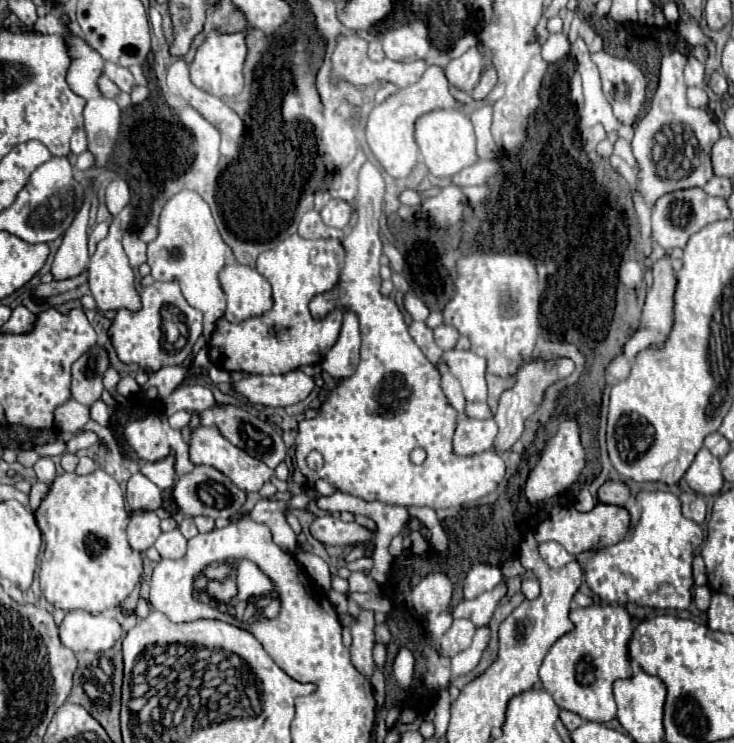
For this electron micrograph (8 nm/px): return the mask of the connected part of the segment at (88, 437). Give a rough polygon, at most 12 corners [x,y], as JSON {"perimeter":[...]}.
{"perimeter":[[93,432],[75,434],[65,442],[67,452],[89,448],[97,442]]}

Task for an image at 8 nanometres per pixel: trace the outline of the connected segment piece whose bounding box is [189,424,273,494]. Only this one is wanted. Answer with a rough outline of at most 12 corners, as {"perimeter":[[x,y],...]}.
{"perimeter":[[215,426],[191,430],[189,458],[213,466],[245,494],[273,470]]}

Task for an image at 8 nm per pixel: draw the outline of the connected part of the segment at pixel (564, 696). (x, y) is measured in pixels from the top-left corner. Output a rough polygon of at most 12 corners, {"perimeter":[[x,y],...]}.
{"perimeter":[[625,606],[573,608],[539,678],[559,708],[609,722],[633,674]]}

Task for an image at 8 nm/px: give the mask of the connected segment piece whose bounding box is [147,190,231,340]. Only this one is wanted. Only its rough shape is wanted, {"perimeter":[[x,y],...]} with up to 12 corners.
{"perimeter":[[171,196],[147,264],[177,280],[211,338],[225,314],[219,270],[231,258],[207,202]]}

